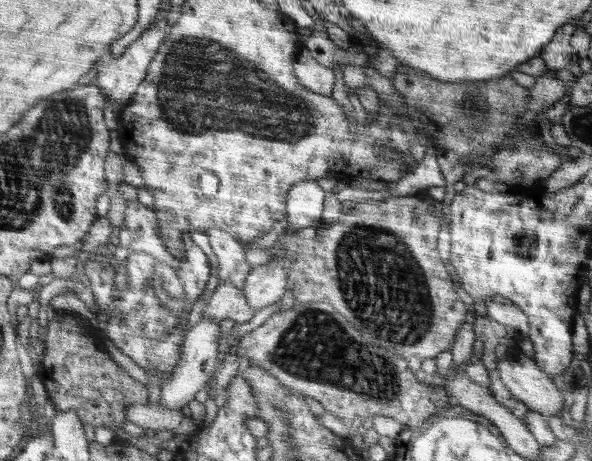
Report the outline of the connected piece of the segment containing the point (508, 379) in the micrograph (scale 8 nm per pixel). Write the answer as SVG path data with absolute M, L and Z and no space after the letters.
M531 357L498 360L496 370L502 384L530 410L549 417L563 409L564 391L556 388L552 378L542 372Z

